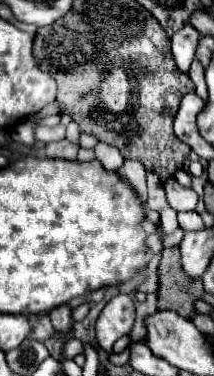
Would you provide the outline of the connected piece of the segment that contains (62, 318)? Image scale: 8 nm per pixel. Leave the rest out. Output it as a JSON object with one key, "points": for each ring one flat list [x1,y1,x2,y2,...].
{"points":[[61,305,61,307,55,307,51,313,49,313,51,321,53,321,53,327,57,331,67,331,71,327,71,309,67,305]]}

